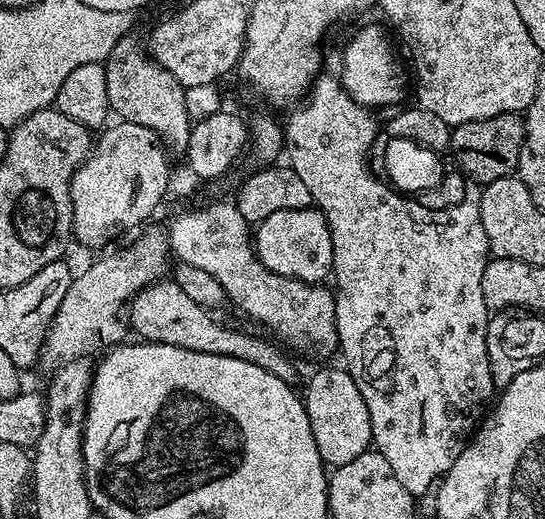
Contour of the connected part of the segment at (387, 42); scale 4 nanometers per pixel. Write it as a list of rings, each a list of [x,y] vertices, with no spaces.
[[[370,23],[367,27],[360,28],[347,41],[346,52],[342,55],[342,88],[360,105],[371,109],[397,108],[397,103],[406,95],[406,79],[402,76],[402,67],[398,64],[397,53],[394,52],[395,40],[391,32],[385,26],[382,27]]]

